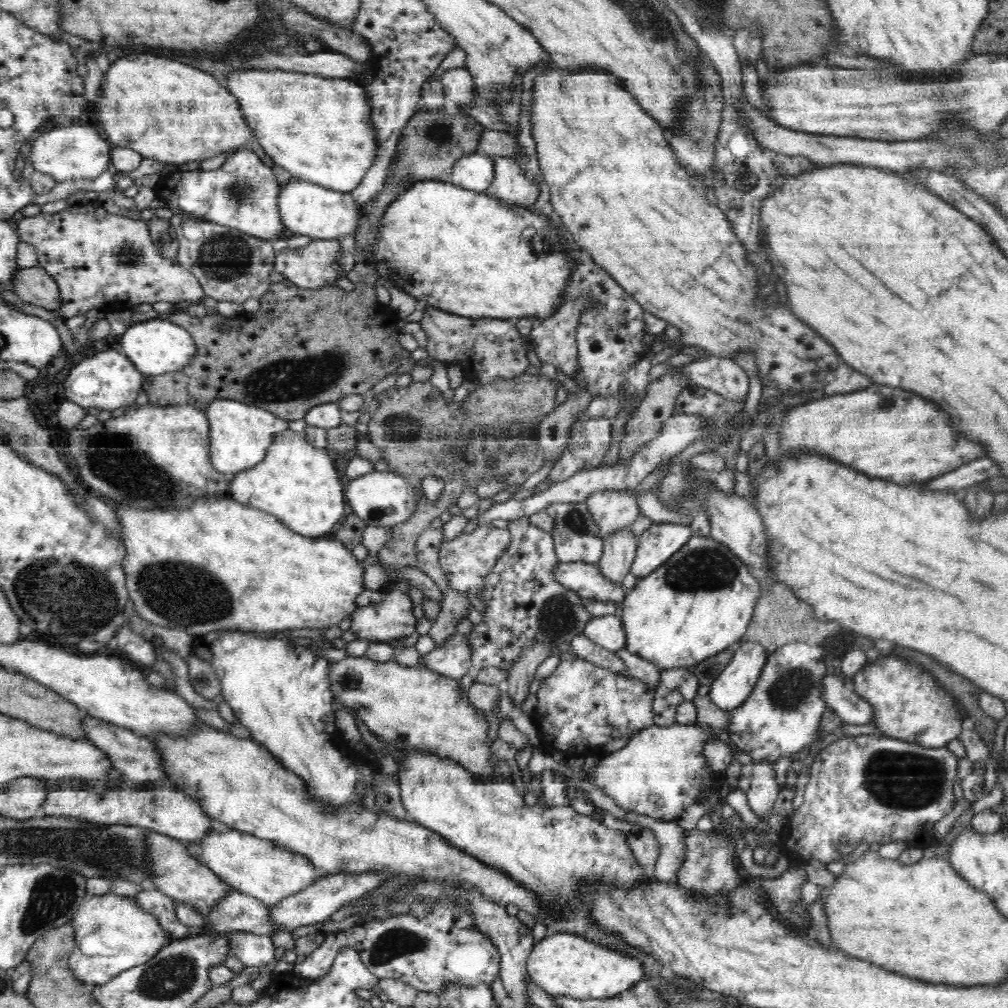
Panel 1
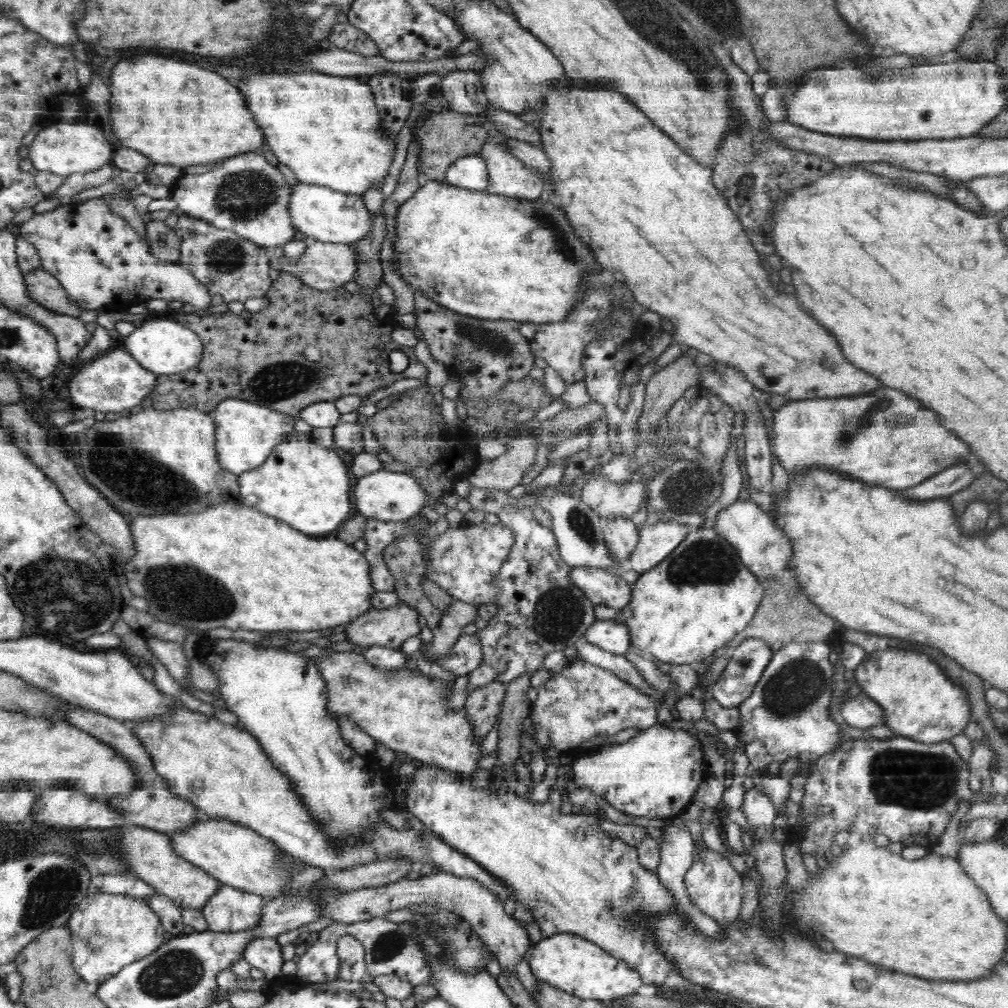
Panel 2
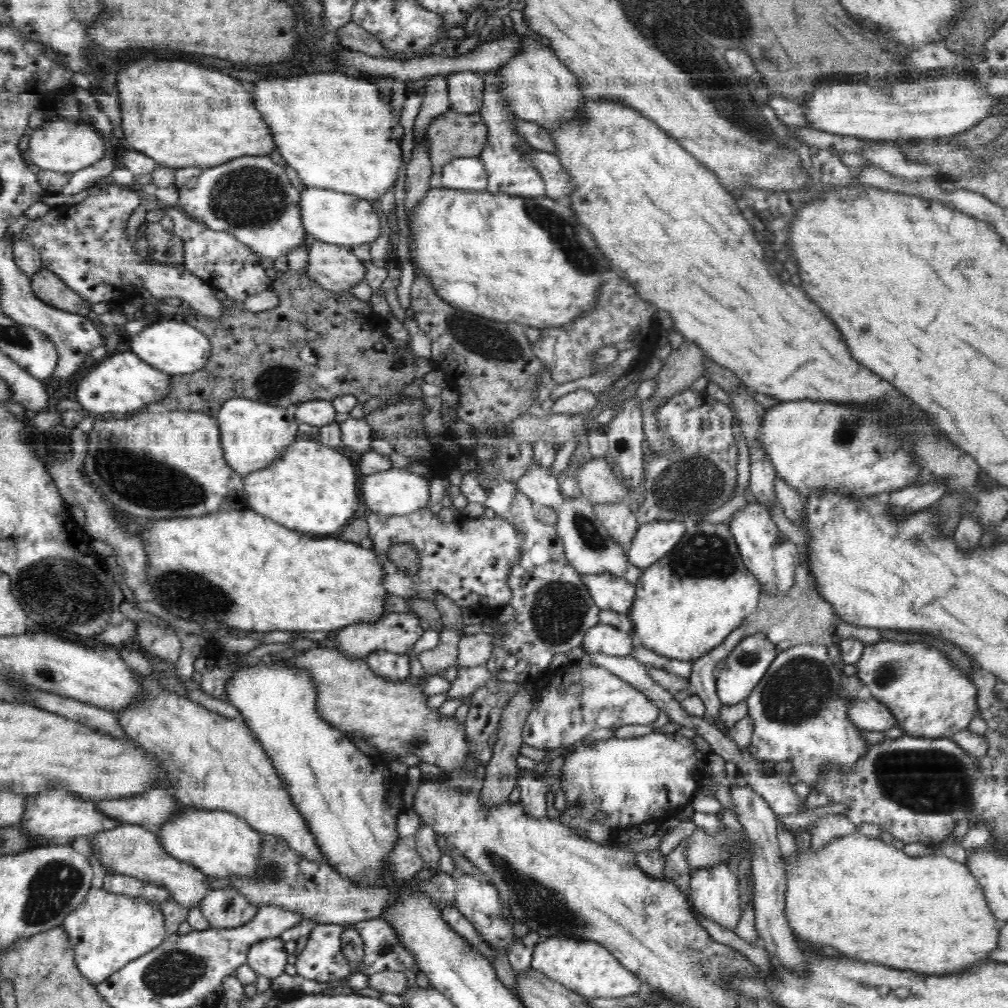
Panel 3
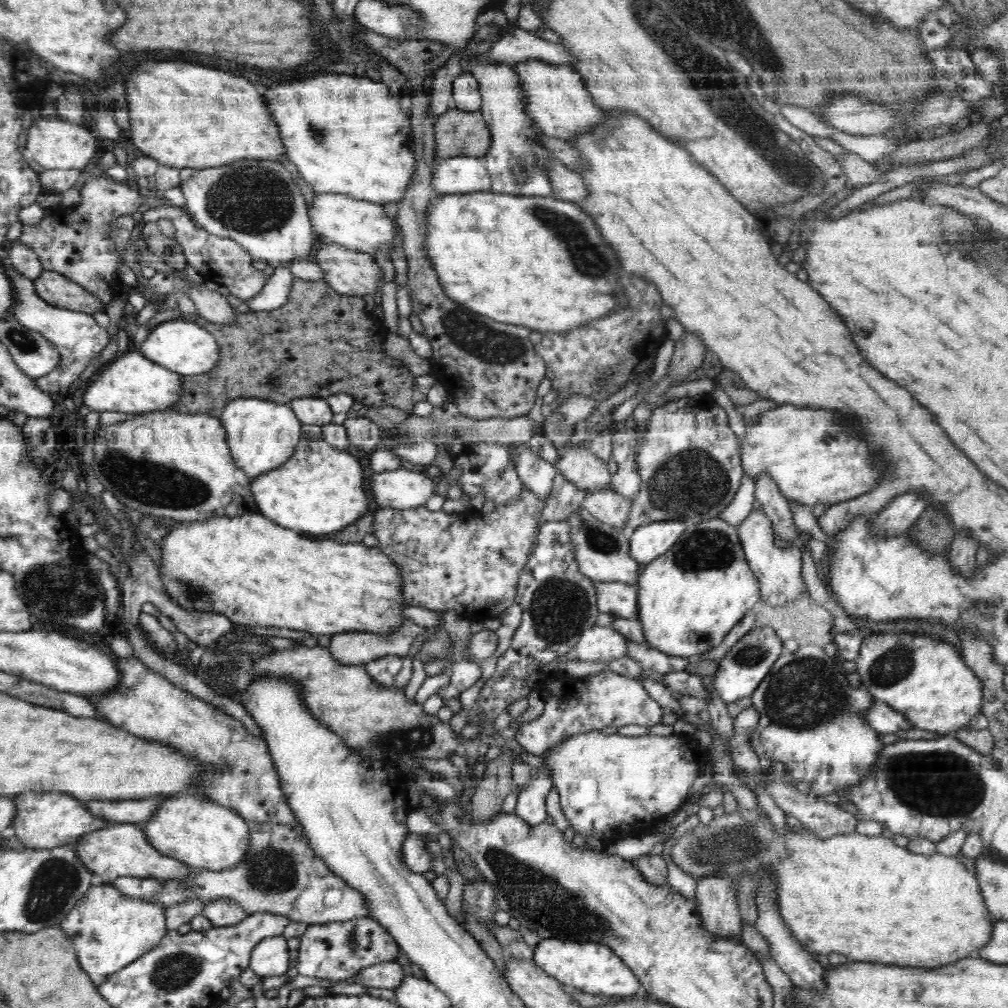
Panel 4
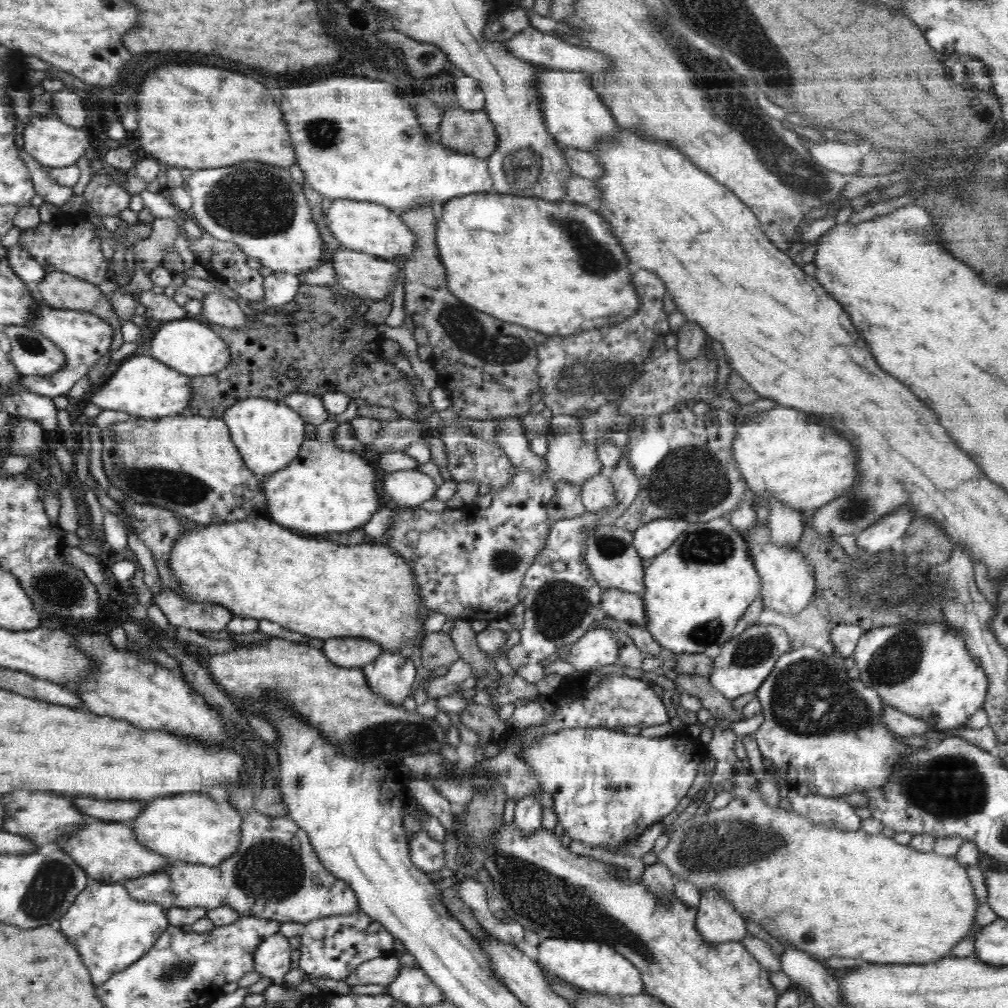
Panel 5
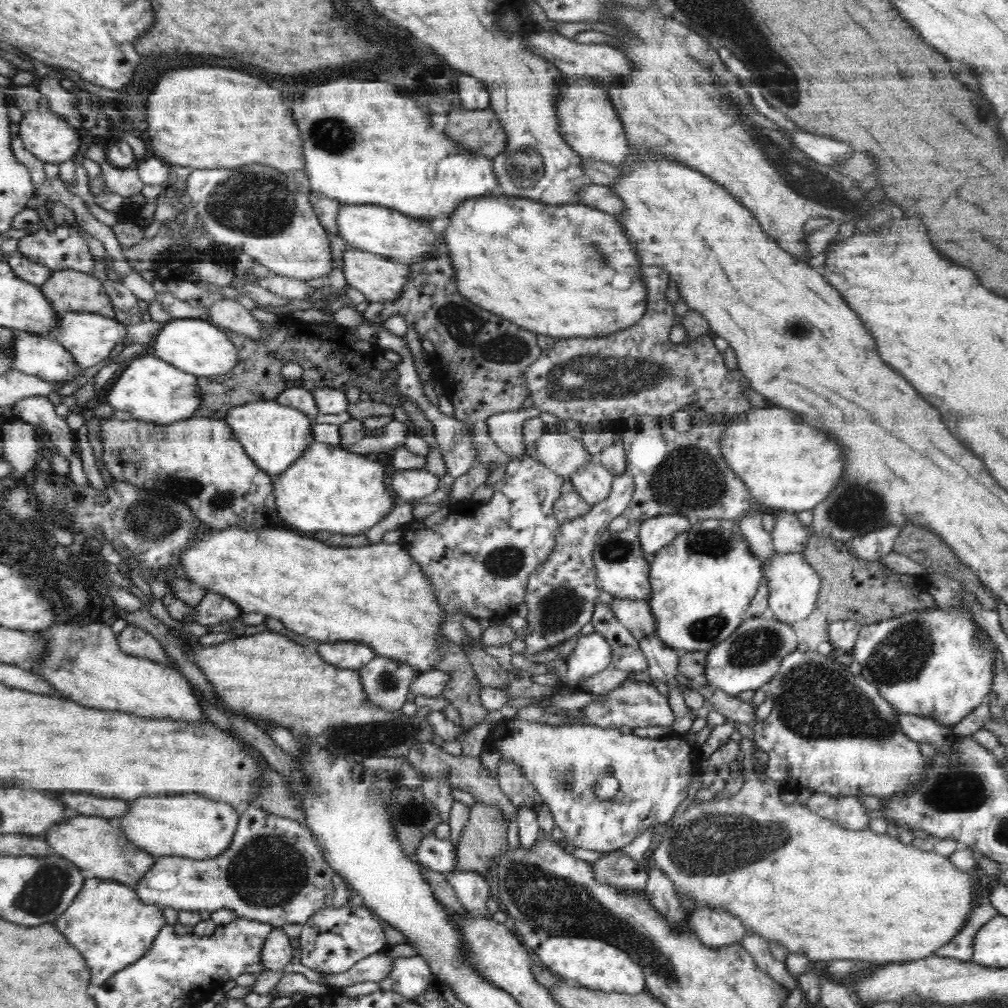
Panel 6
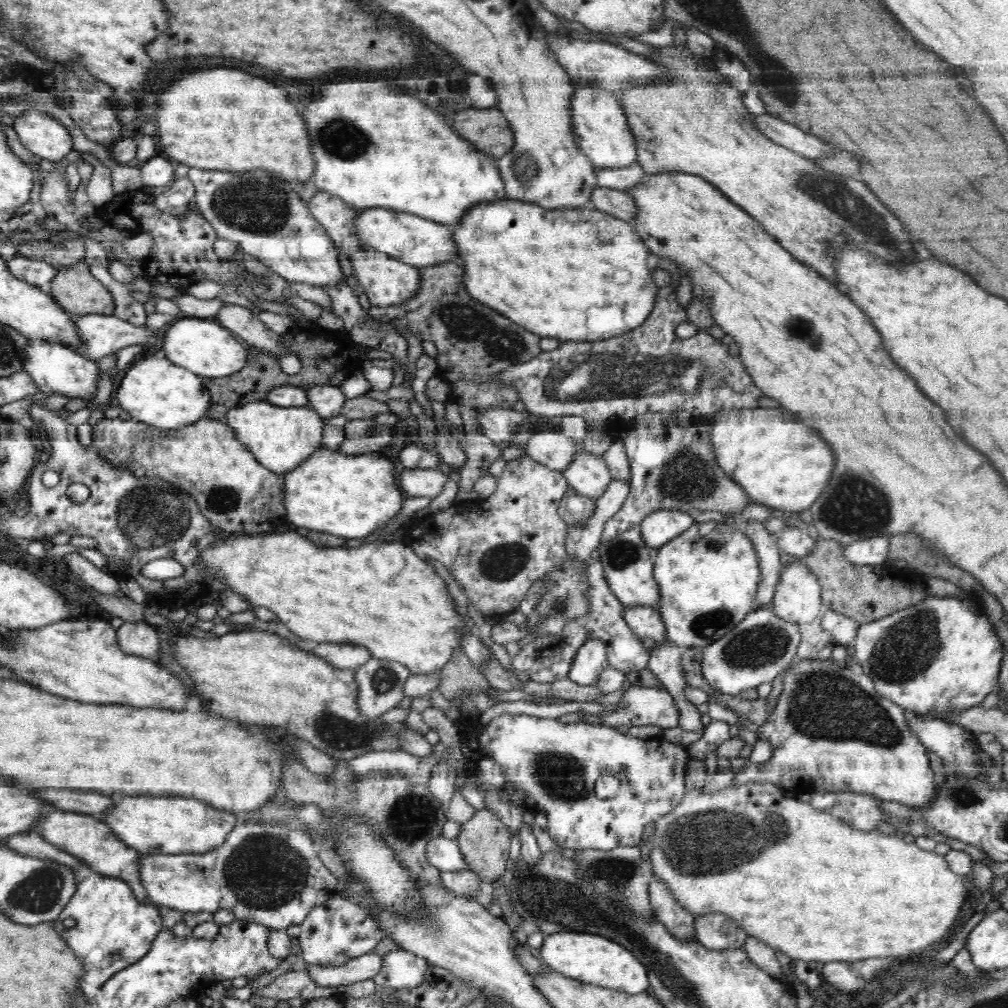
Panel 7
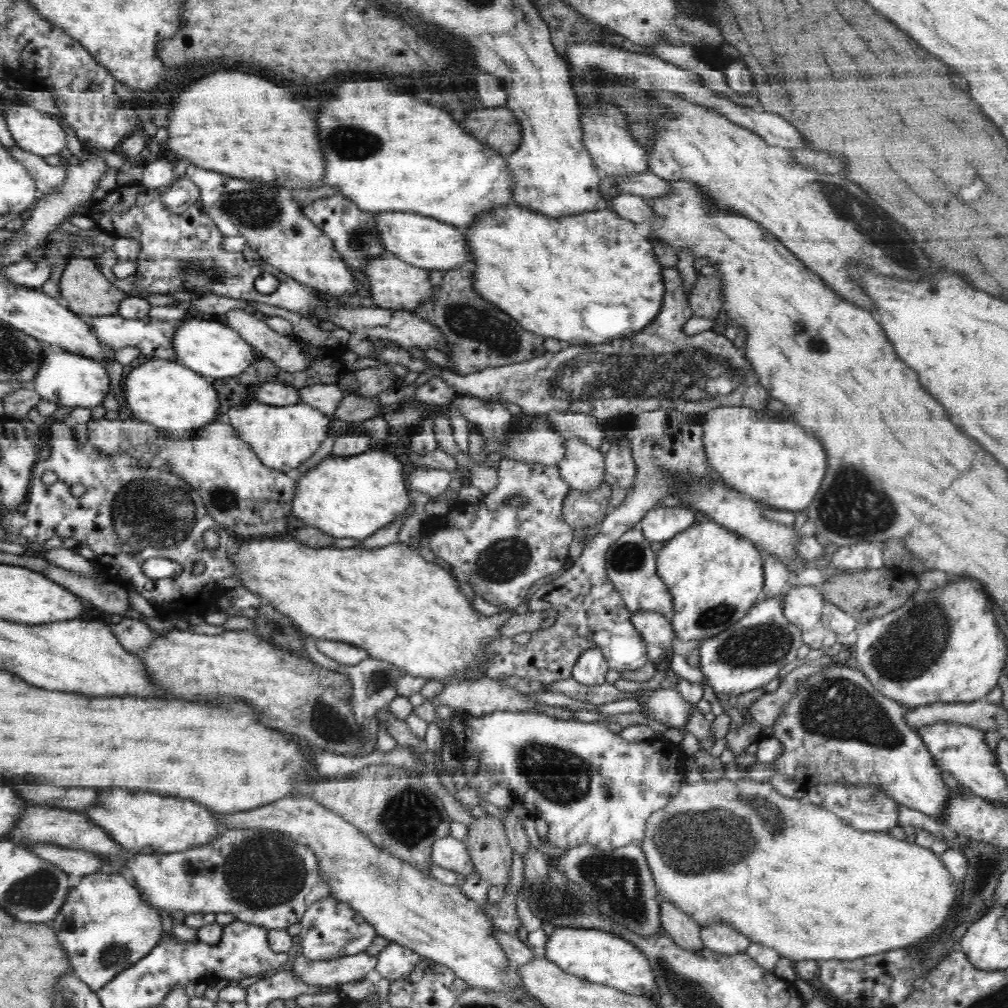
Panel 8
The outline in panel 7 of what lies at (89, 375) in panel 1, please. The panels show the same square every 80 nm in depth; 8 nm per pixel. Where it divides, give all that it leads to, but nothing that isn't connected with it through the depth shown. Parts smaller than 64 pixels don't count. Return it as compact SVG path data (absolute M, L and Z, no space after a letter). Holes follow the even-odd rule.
M150 355L150 358L143 356L121 374L113 395L121 410L128 412L132 419L159 429L182 429L205 420L206 412L212 406L212 394L202 382L204 378L199 374L176 366L167 358L157 355Z

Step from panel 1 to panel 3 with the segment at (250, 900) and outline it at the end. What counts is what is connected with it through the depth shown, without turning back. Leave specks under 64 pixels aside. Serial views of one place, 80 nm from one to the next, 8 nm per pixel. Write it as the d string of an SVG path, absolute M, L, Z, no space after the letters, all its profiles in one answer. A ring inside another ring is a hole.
M232 887L212 889L198 907L212 928L242 926L259 909Z

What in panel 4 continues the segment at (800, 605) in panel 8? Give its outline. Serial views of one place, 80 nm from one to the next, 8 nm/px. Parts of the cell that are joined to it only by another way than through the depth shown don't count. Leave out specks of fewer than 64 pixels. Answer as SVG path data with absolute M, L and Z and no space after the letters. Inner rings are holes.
M763 509L754 510L737 527L738 539L749 563L750 569L760 584L761 601L772 606L784 606L802 598L808 592L802 578L802 549L796 545L778 548L774 544L775 533L770 518Z

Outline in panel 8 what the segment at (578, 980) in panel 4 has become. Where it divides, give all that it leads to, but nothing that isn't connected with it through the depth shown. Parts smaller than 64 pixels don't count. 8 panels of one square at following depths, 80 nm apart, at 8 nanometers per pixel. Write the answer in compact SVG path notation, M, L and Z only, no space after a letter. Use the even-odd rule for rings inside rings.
M557 928L549 934L545 957L562 970L588 982L608 985L623 993L640 996L656 987L656 975L649 959L629 939L595 928Z

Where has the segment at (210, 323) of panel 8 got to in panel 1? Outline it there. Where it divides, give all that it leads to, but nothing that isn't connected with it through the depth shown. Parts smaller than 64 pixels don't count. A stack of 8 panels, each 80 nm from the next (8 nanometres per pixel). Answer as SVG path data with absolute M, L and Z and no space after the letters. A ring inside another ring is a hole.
M151 319L145 322L137 322L127 328L120 336L119 350L124 354L142 374L160 375L174 373L184 369L194 360L197 354L197 345L193 335L184 327L167 319Z

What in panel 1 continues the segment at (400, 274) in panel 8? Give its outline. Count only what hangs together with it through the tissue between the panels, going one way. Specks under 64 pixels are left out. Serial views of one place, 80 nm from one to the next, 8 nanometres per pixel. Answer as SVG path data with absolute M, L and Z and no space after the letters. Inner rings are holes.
M312 239L299 252L286 248L275 256L274 270L300 287L314 290L342 276L334 260L340 256L338 240Z

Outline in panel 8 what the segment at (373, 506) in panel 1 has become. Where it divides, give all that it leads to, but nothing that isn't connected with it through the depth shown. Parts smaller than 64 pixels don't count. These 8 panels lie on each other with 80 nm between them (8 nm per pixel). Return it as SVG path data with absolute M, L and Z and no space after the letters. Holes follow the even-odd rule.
M419 467L410 472L406 482L412 490L433 498L446 491L454 474L446 469Z

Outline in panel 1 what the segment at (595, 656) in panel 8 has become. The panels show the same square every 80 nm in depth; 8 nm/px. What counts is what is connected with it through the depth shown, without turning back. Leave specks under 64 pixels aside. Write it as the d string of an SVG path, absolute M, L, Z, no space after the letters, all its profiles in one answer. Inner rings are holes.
M618 614L592 617L585 626L584 635L612 653L625 647L626 633Z

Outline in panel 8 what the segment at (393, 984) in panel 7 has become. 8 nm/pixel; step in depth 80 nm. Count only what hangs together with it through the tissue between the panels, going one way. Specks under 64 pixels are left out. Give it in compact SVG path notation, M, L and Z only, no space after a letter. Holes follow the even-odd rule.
M390 942L377 957L378 962L375 969L378 976L386 978L391 983L400 978L404 980L409 978L416 968L416 964L423 959L417 952L396 942Z

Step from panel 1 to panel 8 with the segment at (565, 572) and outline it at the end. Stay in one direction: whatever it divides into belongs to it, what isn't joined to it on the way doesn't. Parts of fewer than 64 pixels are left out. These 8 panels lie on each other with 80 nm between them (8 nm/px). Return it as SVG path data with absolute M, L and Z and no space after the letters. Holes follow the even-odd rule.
M646 611L633 613L632 621L646 643L648 659L670 663L674 656L672 639L676 637L671 621L663 614Z

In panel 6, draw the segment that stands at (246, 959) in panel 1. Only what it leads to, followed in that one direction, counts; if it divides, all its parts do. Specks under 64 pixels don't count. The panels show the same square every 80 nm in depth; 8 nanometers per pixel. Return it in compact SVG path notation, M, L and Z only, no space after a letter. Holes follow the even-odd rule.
M274 928L261 950L265 969L270 970L270 972L284 970L286 964L292 960L292 950L288 935L284 933L282 928Z

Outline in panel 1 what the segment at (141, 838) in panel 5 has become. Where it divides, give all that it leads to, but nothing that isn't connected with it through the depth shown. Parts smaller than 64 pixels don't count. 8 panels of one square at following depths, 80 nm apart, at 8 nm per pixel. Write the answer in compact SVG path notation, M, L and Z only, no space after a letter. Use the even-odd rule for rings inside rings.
M230 827L227 832L208 830L199 839L186 843L185 848L189 856L198 860L199 864L206 865L227 885L261 900L268 908L282 902L290 894L312 886L320 876L314 863L306 860L306 857L280 848L271 840L258 838L257 835L234 827Z

